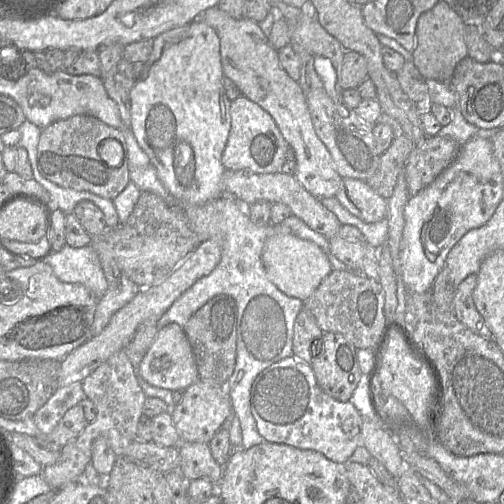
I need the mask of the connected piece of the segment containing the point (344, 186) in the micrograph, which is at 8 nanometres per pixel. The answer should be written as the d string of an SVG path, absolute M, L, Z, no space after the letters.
M343 178L336 198L351 214L365 223L379 222L387 217L387 200L378 195L366 181Z

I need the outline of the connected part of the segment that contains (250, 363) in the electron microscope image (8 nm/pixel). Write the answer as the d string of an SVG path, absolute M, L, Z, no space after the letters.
M224 193L198 207L186 209L189 224L202 243L211 237L222 237L221 259L206 276L198 279L157 321L157 331L170 323L183 328L190 317L207 301L219 294L234 298L237 305L236 364L226 389L230 396L233 413L240 420L242 448L248 449L266 441L259 433L251 412L251 387L256 377L272 364L293 355L293 333L295 319L303 308L303 301L290 297L279 290L268 278L262 261L265 240L274 233L290 233L318 245L327 255L332 270L352 271L330 252L328 240L312 230L293 214L277 225L258 226L248 217L249 205L236 201L232 194Z

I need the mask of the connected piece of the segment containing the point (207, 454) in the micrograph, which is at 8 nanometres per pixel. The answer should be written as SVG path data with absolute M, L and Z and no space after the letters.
M181 442L179 450L180 470L187 479L207 478L214 483L221 480L223 466L214 459L208 443Z

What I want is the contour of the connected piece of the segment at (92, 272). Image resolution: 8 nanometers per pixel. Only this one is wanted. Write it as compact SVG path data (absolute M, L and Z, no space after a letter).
M67 244L46 260L56 277L66 283L81 284L98 300L108 289L103 268L92 245L74 248Z

